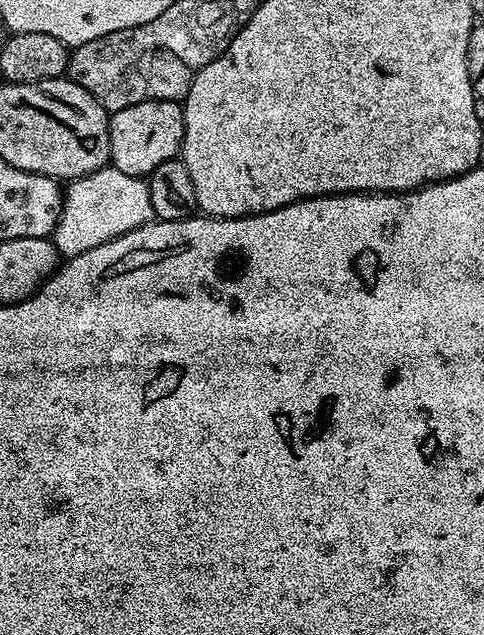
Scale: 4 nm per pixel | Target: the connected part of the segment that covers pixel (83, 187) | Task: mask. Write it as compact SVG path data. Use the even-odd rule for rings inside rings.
M105 166L67 185L64 211L54 233L56 251L61 257L71 258L141 228L143 224L151 224L153 219L147 179L122 174L122 170Z

